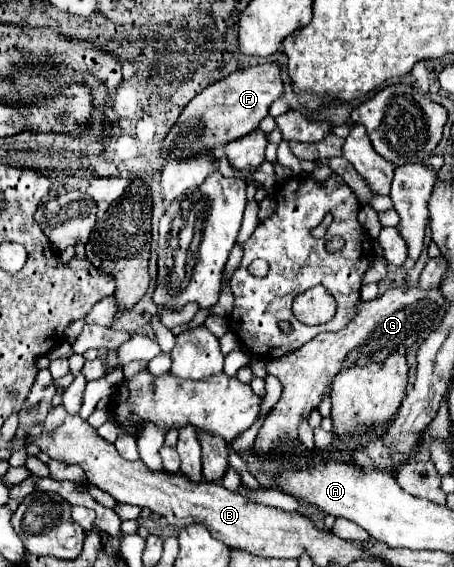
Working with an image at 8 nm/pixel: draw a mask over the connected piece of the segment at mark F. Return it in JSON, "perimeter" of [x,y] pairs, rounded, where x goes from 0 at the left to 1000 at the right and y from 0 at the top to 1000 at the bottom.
{"perimeter":[[[610,111],[562,115],[544,122],[526,122],[487,143],[469,146],[452,160],[443,160],[416,185],[403,192],[399,206],[381,220],[368,238],[363,259],[385,277],[416,277],[438,266],[465,266],[482,256],[504,252],[509,245],[535,242],[570,224],[575,210],[588,206],[588,196],[606,175],[623,168],[623,139],[619,118]]]}

